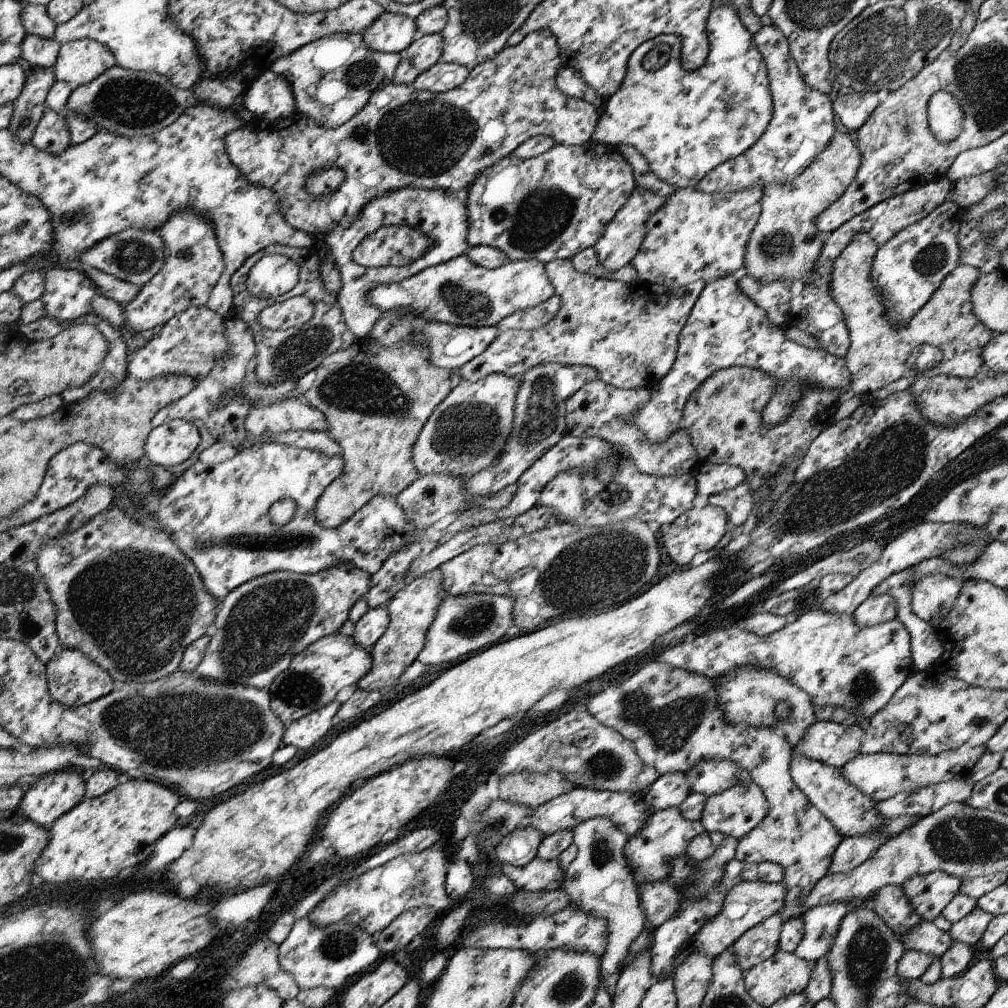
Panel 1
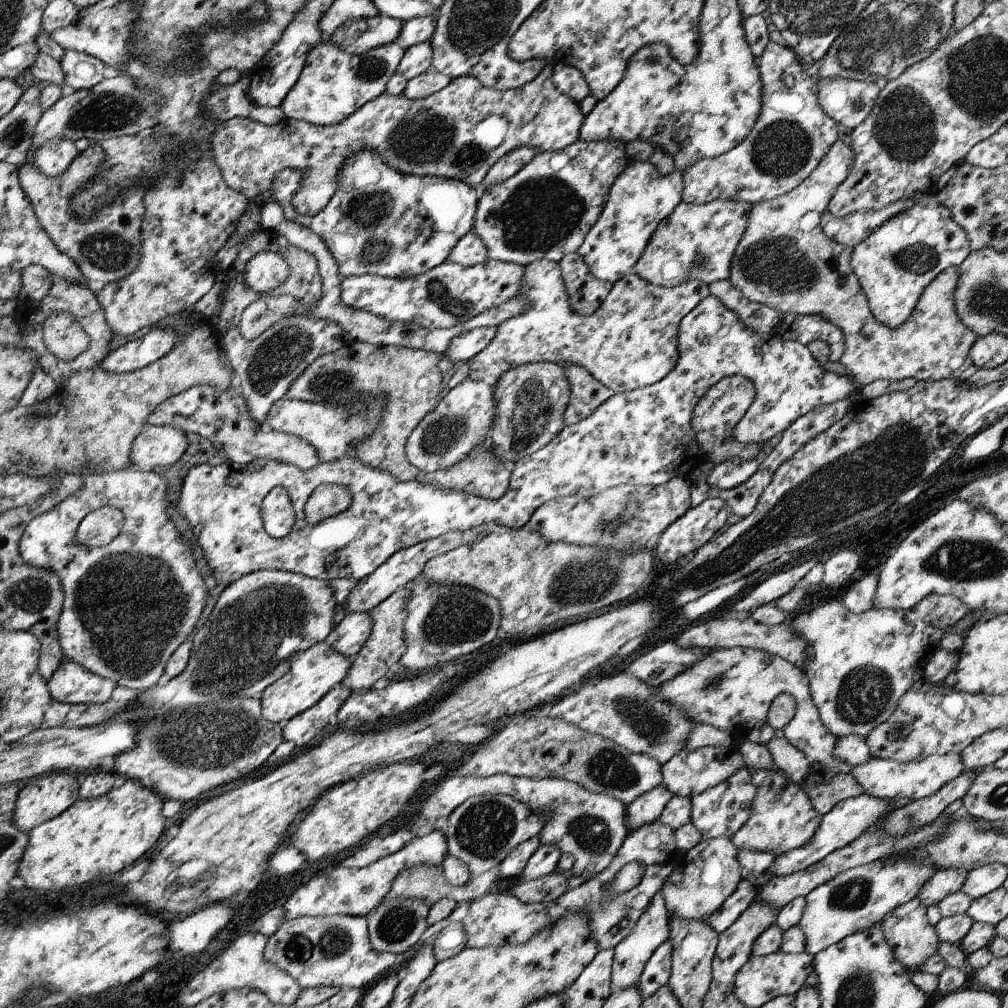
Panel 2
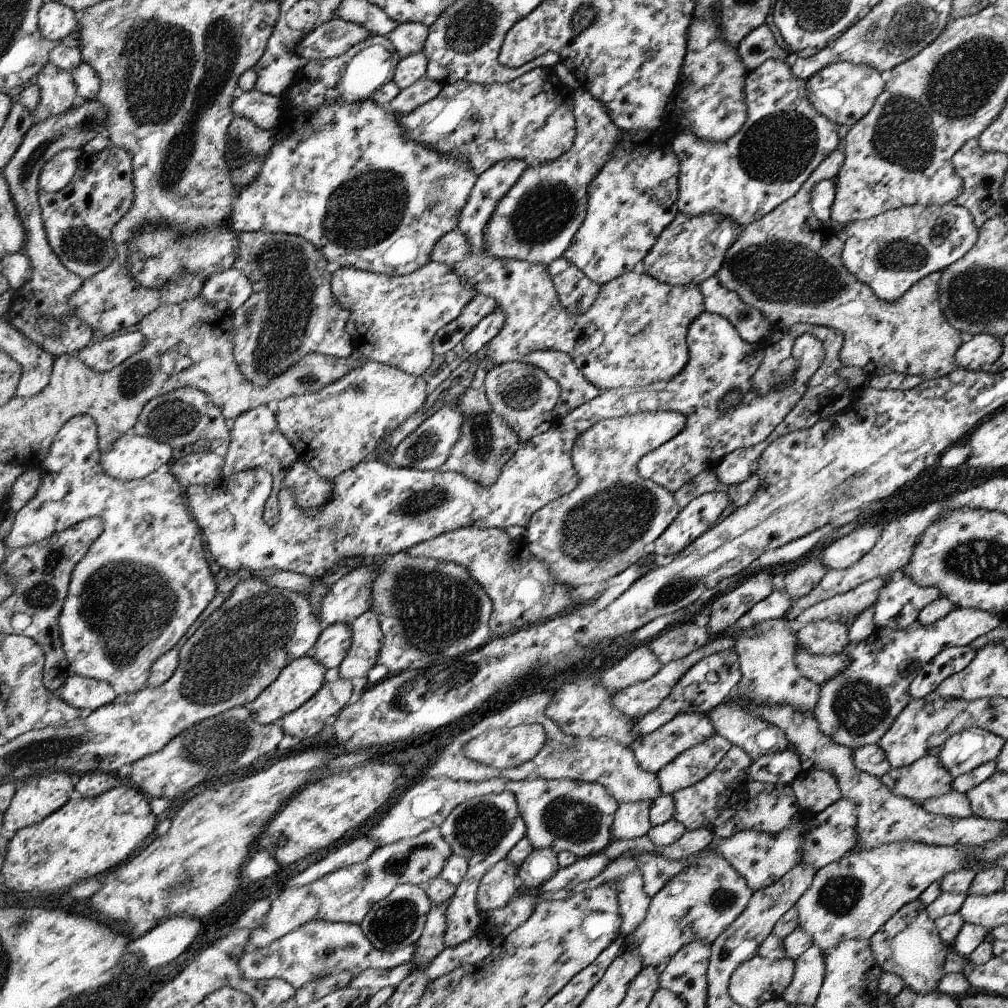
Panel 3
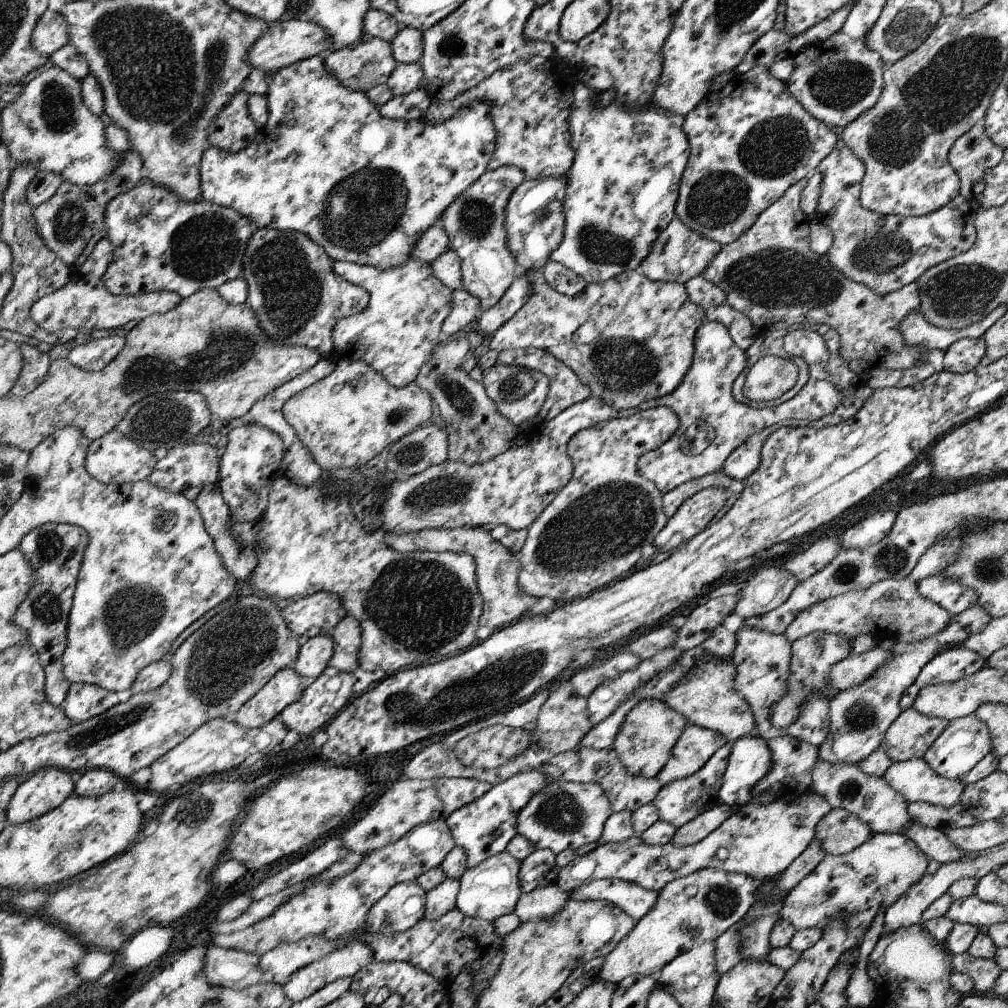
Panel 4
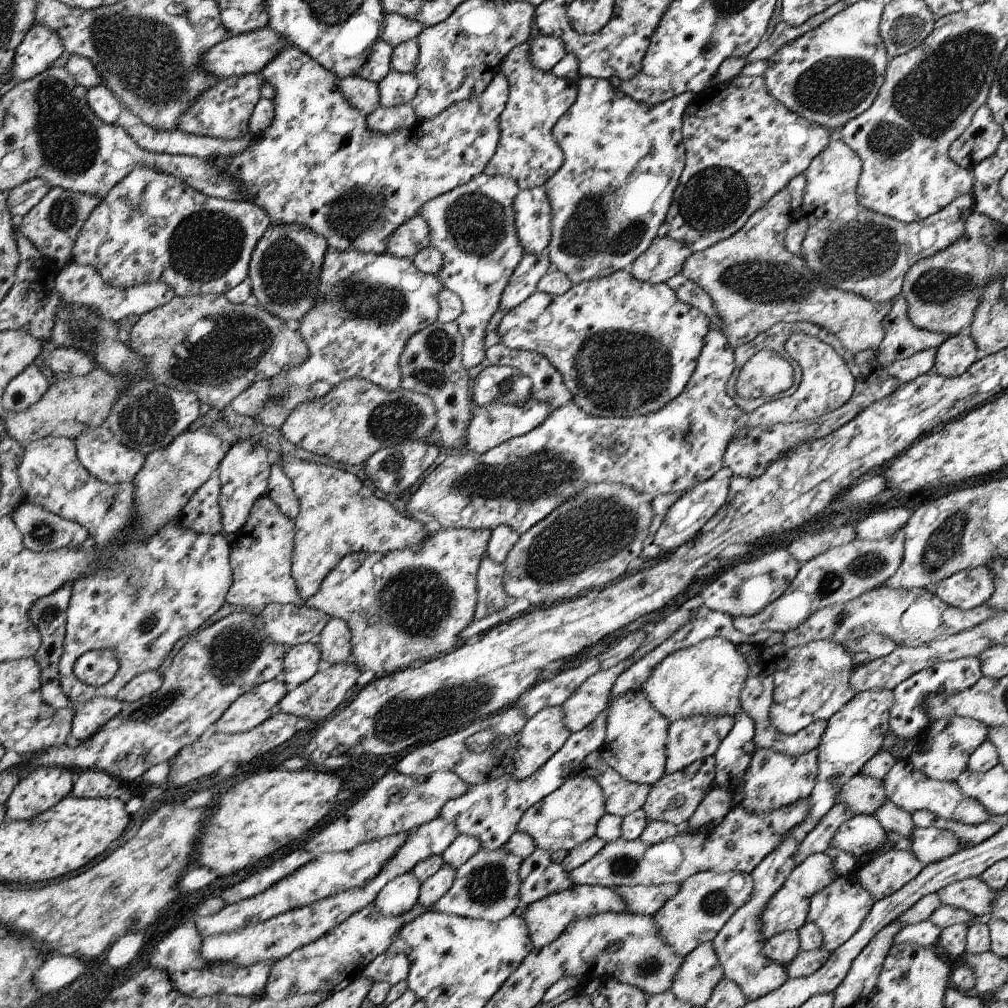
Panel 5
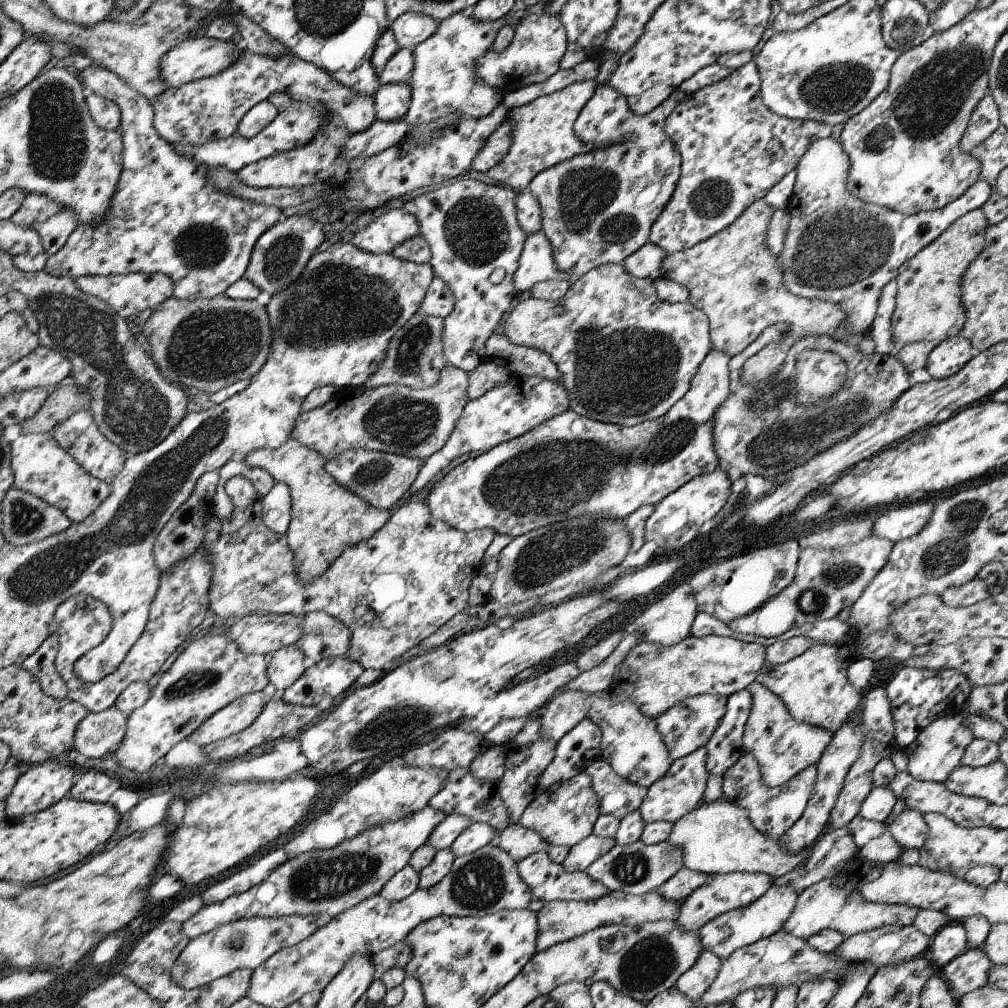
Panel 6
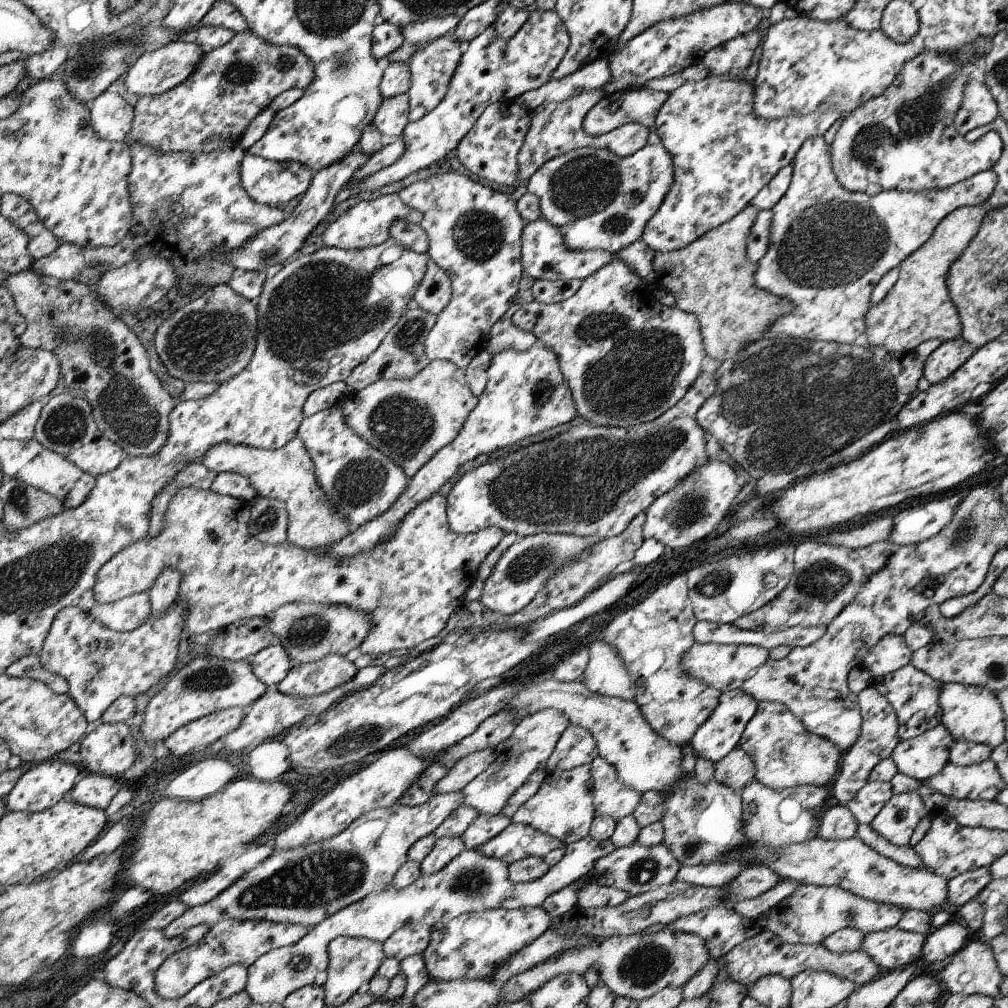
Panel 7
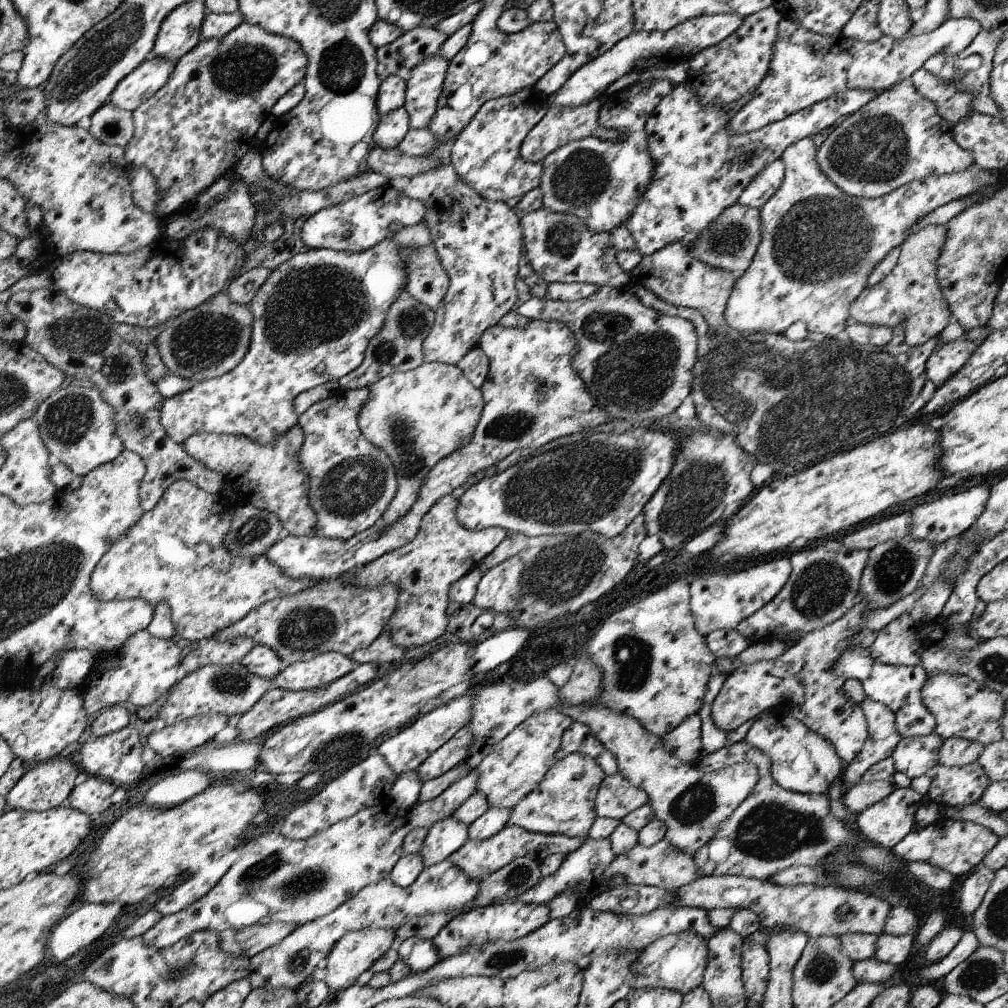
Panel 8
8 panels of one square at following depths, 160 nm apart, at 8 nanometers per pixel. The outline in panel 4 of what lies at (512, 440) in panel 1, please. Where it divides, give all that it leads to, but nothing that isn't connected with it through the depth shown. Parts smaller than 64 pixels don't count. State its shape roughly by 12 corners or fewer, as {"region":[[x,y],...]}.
{"region":[[496,364],[481,382],[517,427],[538,421],[549,378]]}

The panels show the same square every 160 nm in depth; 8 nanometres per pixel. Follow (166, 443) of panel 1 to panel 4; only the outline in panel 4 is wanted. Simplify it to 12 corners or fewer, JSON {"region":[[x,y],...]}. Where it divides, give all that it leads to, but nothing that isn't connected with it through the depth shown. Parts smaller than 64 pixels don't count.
{"region":[[116,429],[93,441],[87,467],[103,483],[148,479],[158,460]]}

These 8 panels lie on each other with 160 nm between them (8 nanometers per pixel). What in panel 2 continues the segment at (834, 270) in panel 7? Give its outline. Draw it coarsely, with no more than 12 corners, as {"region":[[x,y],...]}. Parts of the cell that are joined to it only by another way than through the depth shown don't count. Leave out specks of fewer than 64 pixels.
{"region":[[934,194],[853,248],[875,318],[902,327],[971,254]]}

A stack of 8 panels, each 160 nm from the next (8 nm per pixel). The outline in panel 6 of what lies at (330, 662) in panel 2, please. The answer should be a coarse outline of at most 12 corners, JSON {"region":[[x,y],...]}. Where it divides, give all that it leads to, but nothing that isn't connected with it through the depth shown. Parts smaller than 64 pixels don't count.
{"region":[[245,694],[203,722],[187,740],[201,747],[247,729],[268,703]]}

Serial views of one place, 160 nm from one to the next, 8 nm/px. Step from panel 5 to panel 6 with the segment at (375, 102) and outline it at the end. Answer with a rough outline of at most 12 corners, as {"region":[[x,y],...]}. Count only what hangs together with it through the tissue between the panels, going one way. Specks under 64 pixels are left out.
{"region":[[245,48],[211,77],[152,103],[169,143],[237,131],[276,91],[323,103],[351,136],[377,119],[373,96],[292,54]]}

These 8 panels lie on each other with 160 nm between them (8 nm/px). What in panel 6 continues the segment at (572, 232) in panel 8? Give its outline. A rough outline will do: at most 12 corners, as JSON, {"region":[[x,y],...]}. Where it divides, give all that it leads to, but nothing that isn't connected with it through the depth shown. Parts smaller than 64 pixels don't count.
{"region":[[528,235],[515,289],[548,279],[576,280],[556,268],[550,241]]}

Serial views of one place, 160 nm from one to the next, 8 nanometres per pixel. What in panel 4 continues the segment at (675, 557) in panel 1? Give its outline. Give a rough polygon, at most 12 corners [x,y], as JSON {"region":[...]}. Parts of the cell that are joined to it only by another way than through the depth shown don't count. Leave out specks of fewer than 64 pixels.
{"region":[[724,489],[685,500],[655,538],[660,552],[702,533],[724,508]]}

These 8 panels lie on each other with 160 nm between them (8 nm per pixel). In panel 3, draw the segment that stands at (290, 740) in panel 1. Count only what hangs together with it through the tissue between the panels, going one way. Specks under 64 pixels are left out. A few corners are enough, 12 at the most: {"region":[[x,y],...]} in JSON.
{"region":[[325,682],[310,701],[282,717],[284,732],[318,734],[352,696],[352,682]]}

